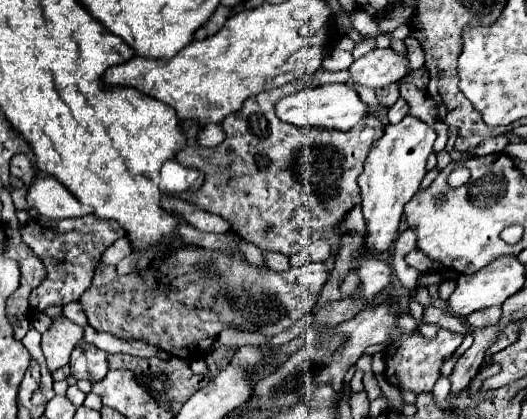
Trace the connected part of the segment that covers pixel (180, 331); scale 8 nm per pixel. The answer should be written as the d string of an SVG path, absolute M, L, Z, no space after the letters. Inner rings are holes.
M207 248L177 250L177 254L169 254L157 266L161 272L159 278L165 284L171 284L169 292L155 290L151 274L127 274L127 280L123 280L117 276L115 266L105 266L99 262L93 276L93 286L85 290L79 302L89 318L89 324L97 332L109 332L119 340L143 340L171 356L189 360L205 356L211 350L217 334L229 326L239 326L245 332L259 332L265 336L281 334L313 310L317 294L329 278L329 268L325 262L309 262L287 272L273 272L269 268L249 266L239 254L215 252Z

